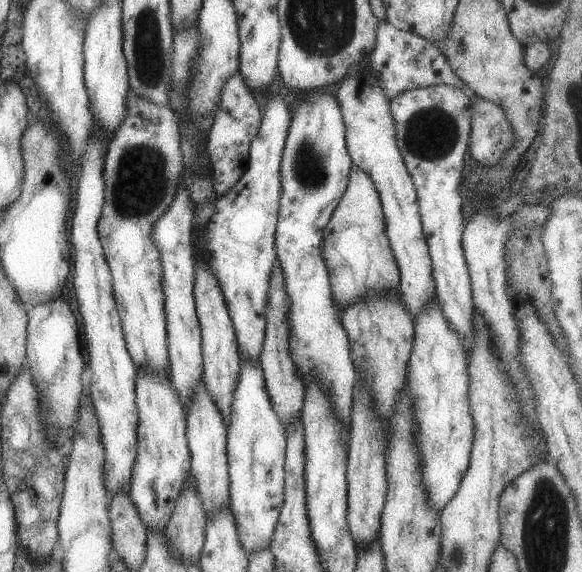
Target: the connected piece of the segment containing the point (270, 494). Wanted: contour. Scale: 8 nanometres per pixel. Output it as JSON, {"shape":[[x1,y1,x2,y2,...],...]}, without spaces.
{"shape":[[239,356,241,369,232,394,230,420,226,432,228,495,230,514,234,514,238,542,246,554,268,548,283,499,283,466,286,438,284,426,270,406,270,396,264,388,260,363]]}

